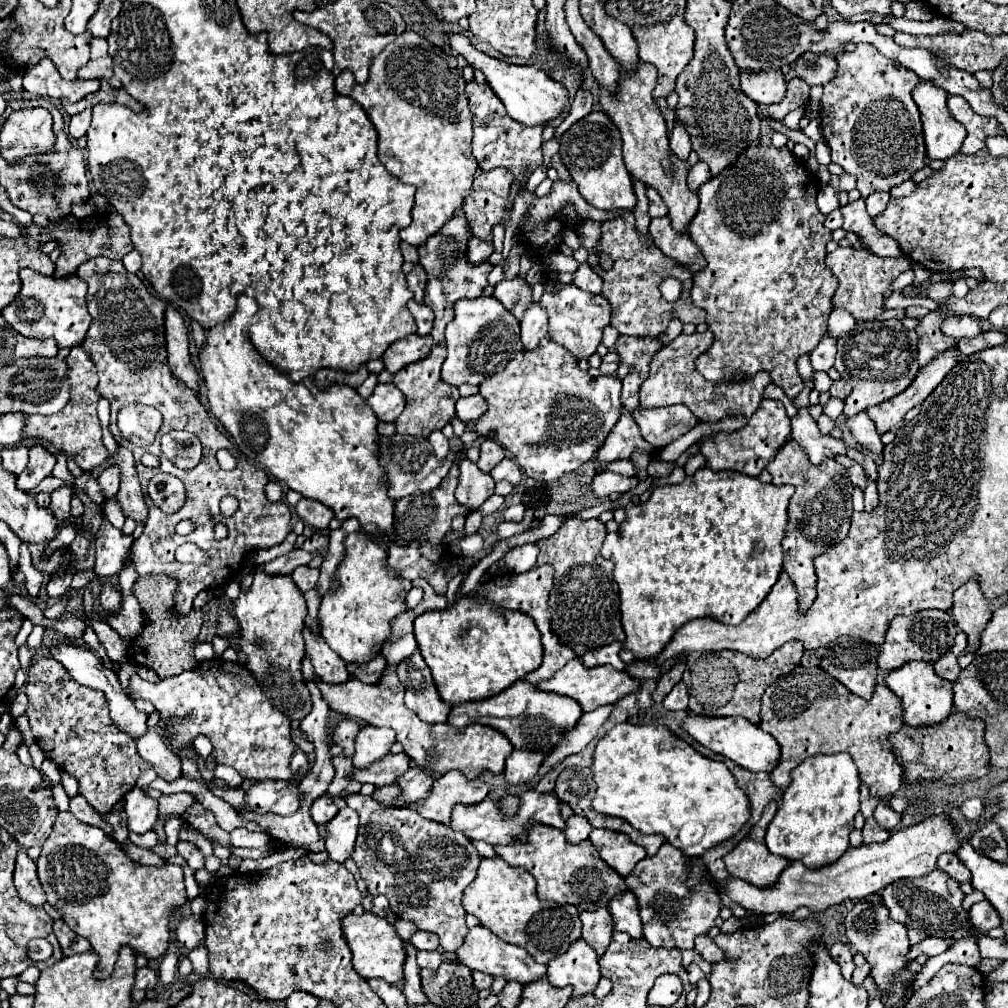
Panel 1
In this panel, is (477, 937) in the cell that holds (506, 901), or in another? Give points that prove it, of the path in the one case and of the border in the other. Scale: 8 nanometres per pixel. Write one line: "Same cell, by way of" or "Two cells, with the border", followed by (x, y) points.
Two cells, with the border (481, 925), (489, 928), (496, 936), (499, 936), (507, 943), (525, 948), (530, 953), (530, 956), (533, 956)

